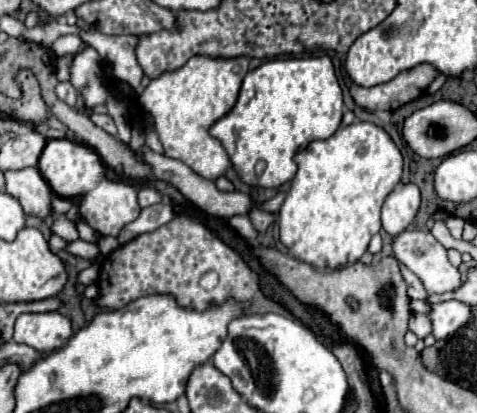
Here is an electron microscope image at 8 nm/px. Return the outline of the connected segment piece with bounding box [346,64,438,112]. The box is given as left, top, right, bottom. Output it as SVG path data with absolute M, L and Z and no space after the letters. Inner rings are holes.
M418 64L410 70L400 72L390 82L382 82L370 88L358 86L354 82L346 82L346 84L358 106L370 112L378 112L378 110L394 112L396 108L422 96L436 76L438 76L438 70L432 64Z

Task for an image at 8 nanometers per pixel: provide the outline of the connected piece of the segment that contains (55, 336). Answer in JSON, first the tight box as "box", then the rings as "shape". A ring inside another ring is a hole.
{"box":[14,312,72,352],"shape":[[[60,312],[22,314],[16,320],[14,342],[28,344],[38,352],[62,348],[72,336],[72,320]]]}

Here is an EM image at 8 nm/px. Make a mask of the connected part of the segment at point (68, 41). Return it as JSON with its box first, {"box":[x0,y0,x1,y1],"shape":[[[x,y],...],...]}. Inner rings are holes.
{"box":[52,34,82,56],"shape":[[[68,34],[68,36],[60,36],[54,42],[52,50],[56,52],[56,56],[64,56],[64,54],[74,54],[80,46],[82,46],[82,40],[78,36],[74,36],[74,34]]]}

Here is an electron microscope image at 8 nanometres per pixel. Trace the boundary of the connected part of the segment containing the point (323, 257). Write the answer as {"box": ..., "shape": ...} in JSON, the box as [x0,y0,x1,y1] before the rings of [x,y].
{"box":[278,122,402,268],"shape":[[[354,122],[354,124],[346,126],[346,128],[340,128],[336,134],[332,134],[332,136],[326,138],[326,140],[314,140],[314,142],[308,144],[304,150],[300,150],[294,160],[296,160],[296,164],[298,164],[298,172],[296,172],[296,176],[294,176],[294,180],[292,180],[292,186],[290,186],[290,190],[288,190],[288,196],[286,196],[286,200],[284,200],[284,204],[282,204],[280,212],[278,212],[280,242],[288,248],[288,254],[290,254],[292,258],[296,258],[296,260],[300,260],[300,262],[306,262],[306,264],[310,264],[310,266],[316,266],[316,268],[328,268],[328,266],[330,266],[328,260],[344,260],[344,266],[358,262],[360,256],[368,250],[370,238],[372,238],[374,234],[378,234],[380,228],[382,228],[382,224],[380,224],[380,210],[382,210],[382,204],[384,204],[386,196],[388,196],[388,194],[394,190],[394,186],[400,182],[400,176],[402,176],[402,154],[400,154],[400,150],[394,146],[394,142],[390,140],[390,136],[388,136],[382,128],[378,128],[376,124],[372,124],[372,122]]]}

